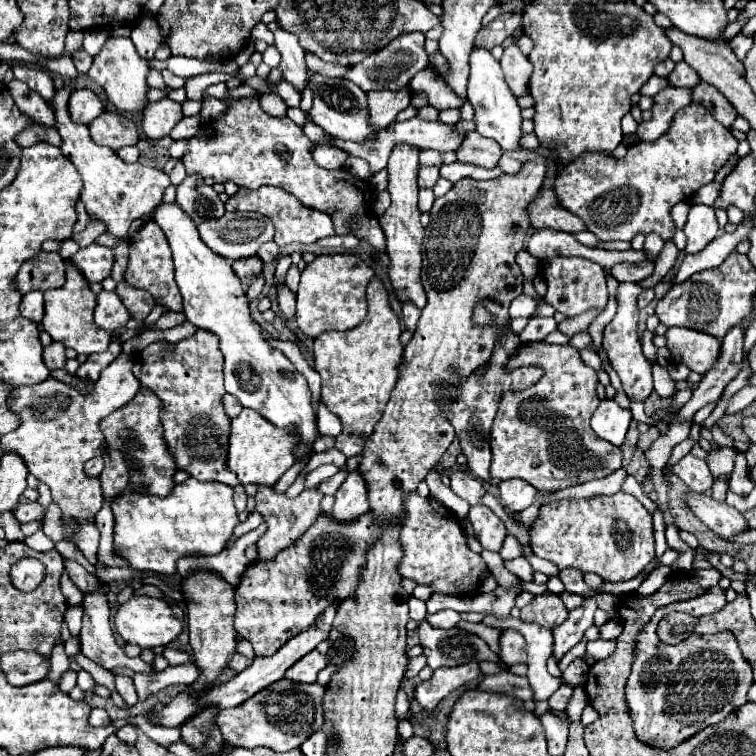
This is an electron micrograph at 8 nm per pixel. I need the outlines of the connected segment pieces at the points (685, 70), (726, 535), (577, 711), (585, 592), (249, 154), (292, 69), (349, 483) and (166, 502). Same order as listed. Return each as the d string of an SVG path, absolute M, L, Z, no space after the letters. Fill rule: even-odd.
M685 61L677 63L675 69L673 69L671 75L669 75L669 83L671 83L673 87L695 87L699 81L701 81L699 75L697 75Z
M695 491L687 493L687 503L693 509L693 513L709 529L713 529L715 535L723 539L731 539L749 531L749 525L743 513L739 513L735 507L729 507L727 503L717 503L709 495L703 495L703 493L697 495Z
M576 687L569 701L566 713L572 722L580 721L583 709L588 704L588 697L583 687Z
M563 569L559 573L559 579L563 581L565 585L565 591L569 593L577 593L577 595L583 595L583 597L589 597L589 595L597 595L593 589L589 589L583 581L583 573L577 571L577 569Z
M226 83L209 85L205 97L229 99L231 109L225 115L205 127L189 139L189 147L183 155L183 165L187 175L213 177L219 183L233 181L235 185L247 189L259 189L263 185L275 185L295 195L303 205L315 207L333 219L337 235L355 235L359 241L371 245L377 253L385 251L385 235L379 227L377 215L371 211L371 185L369 181L359 181L345 169L327 171L319 167L311 155L311 141L301 131L297 123L289 117L267 115L258 97L231 99L227 97ZM269 177L269 179L263 179Z
M279 27L275 31L275 47L281 53L281 63L279 67L283 69L283 77L285 81L289 81L297 91L305 89L307 77L305 77L305 61L303 61L303 47L299 45L297 35L285 31L283 27Z
M353 471L347 475L335 495L335 507L331 511L331 517L337 517L337 521L351 521L365 511L369 511L367 483L359 471Z
M187 479L173 489L169 499L157 499L153 495L123 493L113 501L115 515L115 551L129 561L129 567L141 571L153 571L157 575L175 575L175 563L189 555L217 555L223 551L227 539L237 527L237 511L233 507L233 489L223 483L201 483L197 479Z

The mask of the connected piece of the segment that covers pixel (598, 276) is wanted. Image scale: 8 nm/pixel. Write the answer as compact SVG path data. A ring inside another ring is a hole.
M553 257L543 263L543 279L547 283L545 301L555 307L555 311L575 317L589 309L605 309L609 301L609 293L605 287L605 269L583 257Z

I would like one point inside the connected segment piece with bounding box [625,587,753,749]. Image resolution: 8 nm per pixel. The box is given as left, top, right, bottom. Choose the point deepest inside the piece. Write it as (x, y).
(673, 691)

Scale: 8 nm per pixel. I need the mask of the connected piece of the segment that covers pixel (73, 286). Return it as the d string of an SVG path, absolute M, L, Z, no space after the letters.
M67 263L67 281L59 289L49 289L45 291L45 315L43 315L43 329L53 337L53 341L63 343L65 347L81 353L81 355L91 355L91 353L103 353L109 343L113 341L109 331L99 329L93 323L93 309L95 309L95 293L89 289L89 283L81 279L81 273L77 267Z

